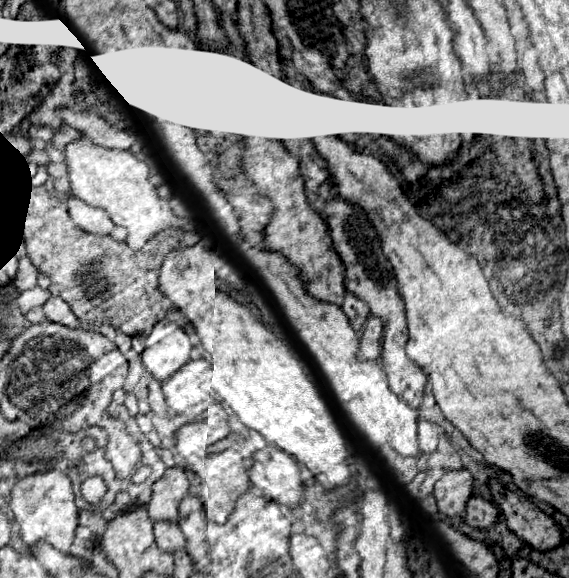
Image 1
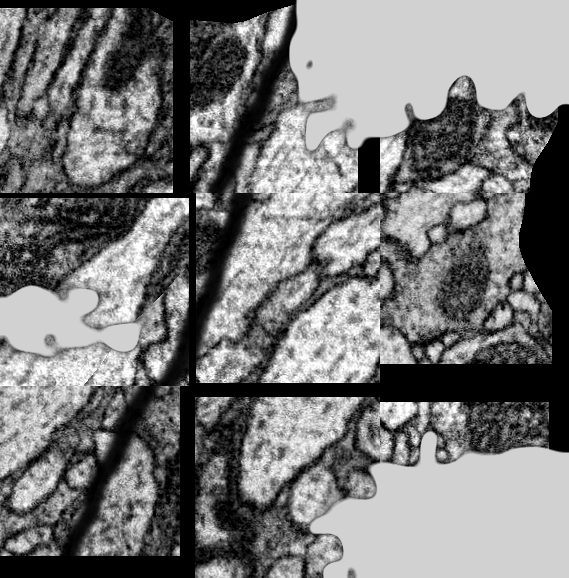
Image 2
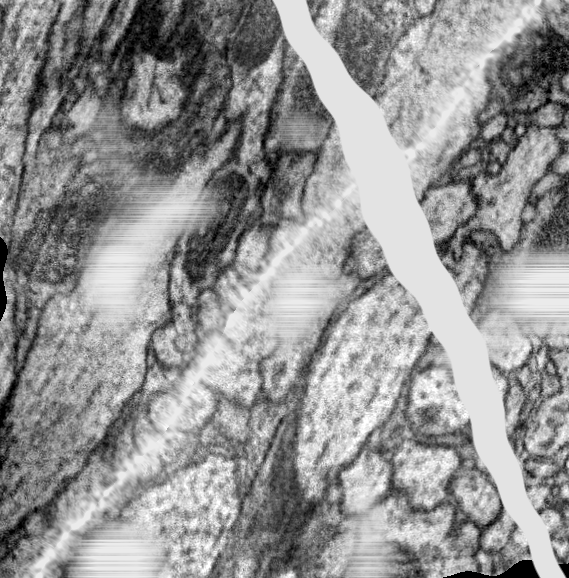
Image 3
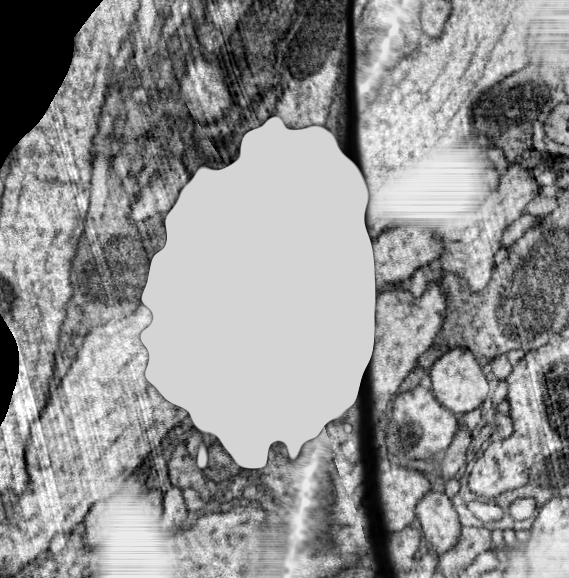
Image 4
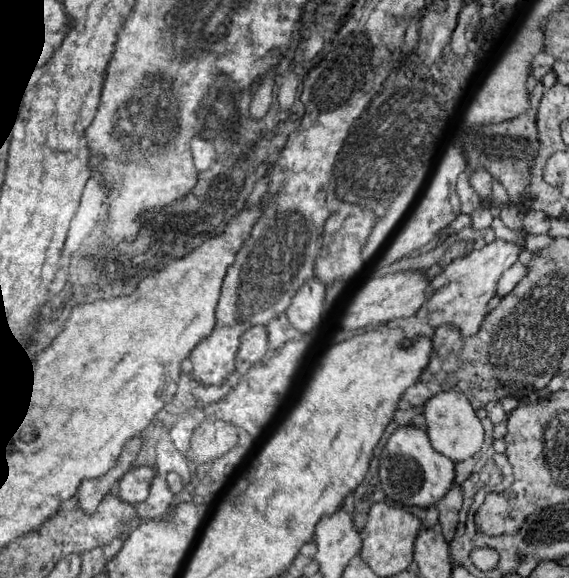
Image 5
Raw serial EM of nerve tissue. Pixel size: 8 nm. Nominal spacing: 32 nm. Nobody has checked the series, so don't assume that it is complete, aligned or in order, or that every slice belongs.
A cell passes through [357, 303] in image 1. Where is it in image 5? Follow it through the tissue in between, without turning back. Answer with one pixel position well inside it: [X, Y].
[281, 330]

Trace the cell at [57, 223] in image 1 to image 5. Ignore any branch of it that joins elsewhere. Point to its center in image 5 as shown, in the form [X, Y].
[520, 351]

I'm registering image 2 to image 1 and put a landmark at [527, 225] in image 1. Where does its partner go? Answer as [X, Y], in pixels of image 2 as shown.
[10, 248]

